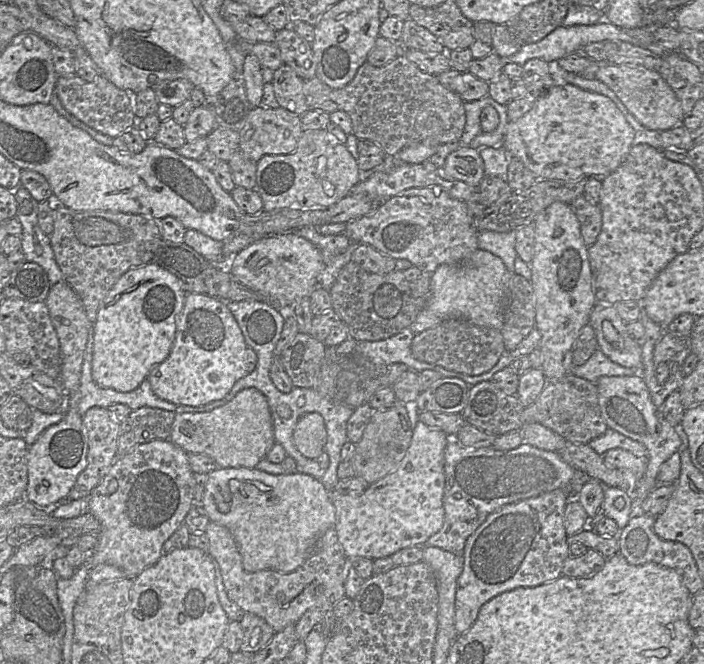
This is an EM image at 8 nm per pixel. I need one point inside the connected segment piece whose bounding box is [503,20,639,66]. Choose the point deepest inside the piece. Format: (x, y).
(564, 40)

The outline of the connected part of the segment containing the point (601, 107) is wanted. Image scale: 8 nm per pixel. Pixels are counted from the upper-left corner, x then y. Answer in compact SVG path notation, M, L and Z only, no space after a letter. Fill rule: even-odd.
M558 80L524 116L508 122L502 146L510 157L516 157L525 164L536 181L575 182L589 177L602 179L615 171L626 159L634 137L634 129L610 98Z

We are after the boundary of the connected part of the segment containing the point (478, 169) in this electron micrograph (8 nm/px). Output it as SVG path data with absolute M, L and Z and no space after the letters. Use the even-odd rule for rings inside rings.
M461 145L451 152L443 168L454 179L476 188L485 176L484 163L478 150L469 145Z

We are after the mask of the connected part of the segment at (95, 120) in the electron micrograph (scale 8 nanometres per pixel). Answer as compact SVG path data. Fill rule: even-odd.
M98 75L91 82L77 76L59 76L55 85L55 93L70 114L104 135L116 138L128 129L137 126L134 97L116 87L103 75Z

